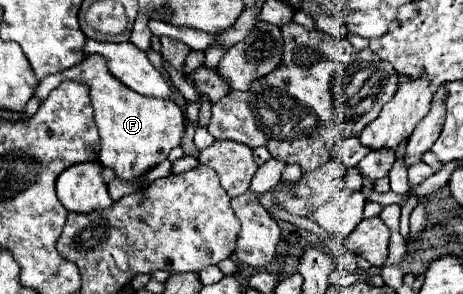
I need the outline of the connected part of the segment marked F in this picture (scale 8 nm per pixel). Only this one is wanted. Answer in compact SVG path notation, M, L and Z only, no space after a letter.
M88 56L78 66L58 72L54 76L46 76L40 82L36 96L46 100L48 94L64 80L78 80L90 86L90 98L94 106L94 118L100 134L100 164L108 166L116 172L116 178L126 182L136 182L142 188L142 178L154 166L168 158L168 152L180 146L184 134L184 114L182 110L168 98L146 98L124 86L116 80L106 66L102 56Z

